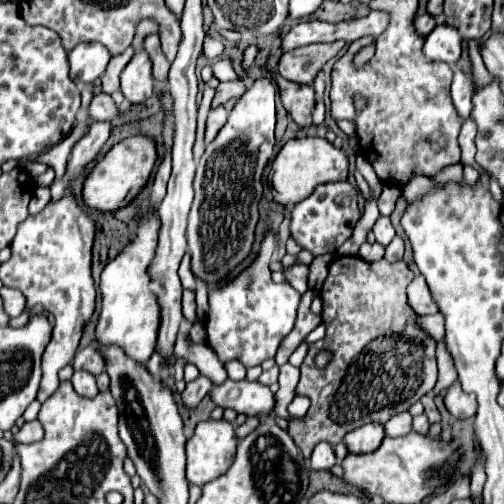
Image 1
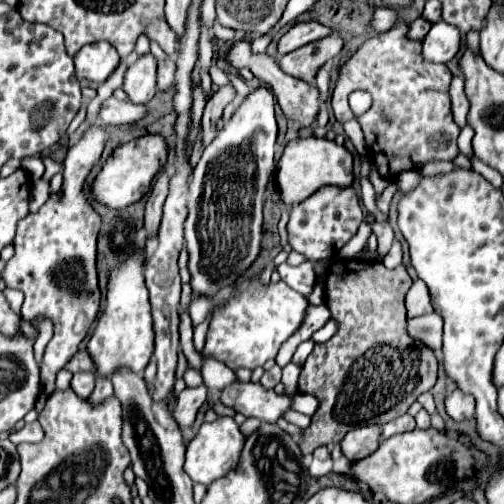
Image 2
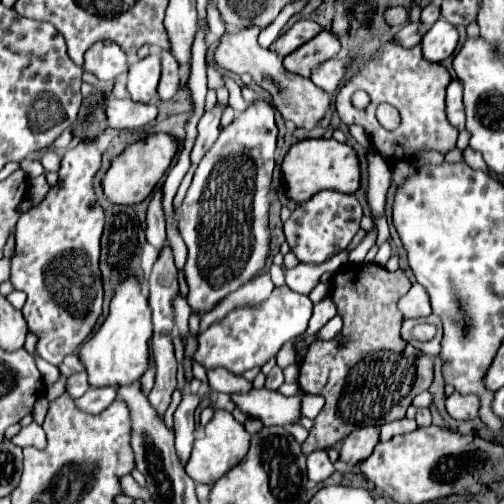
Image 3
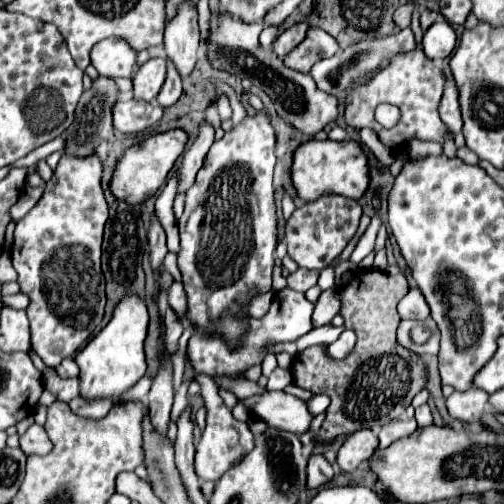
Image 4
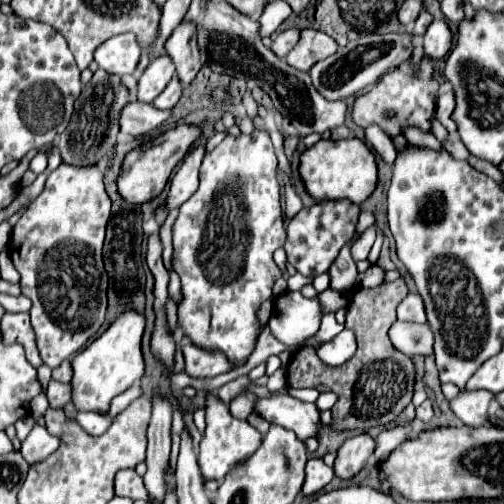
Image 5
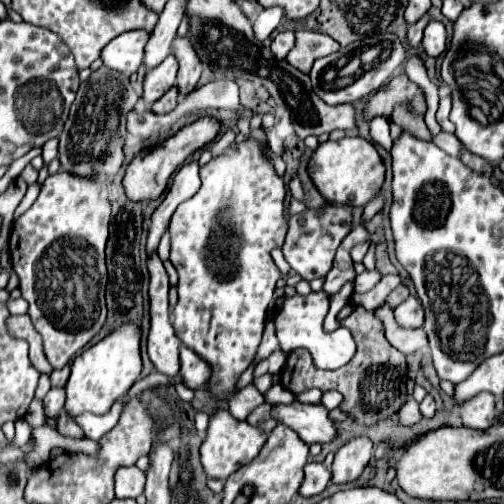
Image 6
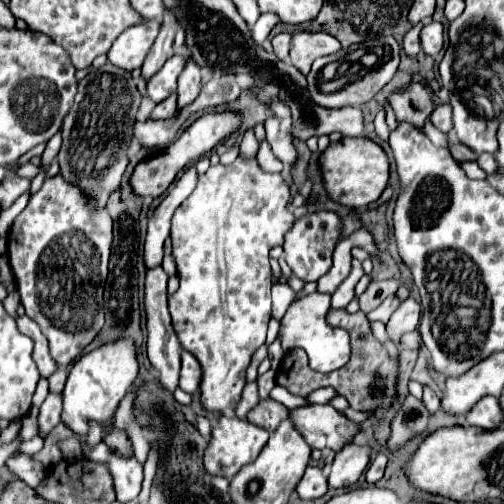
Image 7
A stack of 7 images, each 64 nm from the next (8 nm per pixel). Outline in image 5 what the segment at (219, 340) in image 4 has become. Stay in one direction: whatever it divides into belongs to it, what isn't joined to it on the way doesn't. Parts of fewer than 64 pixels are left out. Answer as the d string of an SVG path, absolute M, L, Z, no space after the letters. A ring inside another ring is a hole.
M290 292L282 296L282 308L274 304L272 316L268 320L270 334L286 346L302 346L320 328L320 302L318 298L304 298L300 292ZM188 338L182 344L184 360L186 360L186 372L194 378L212 378L224 372L232 370L232 362L222 352L204 350L196 344L192 344Z

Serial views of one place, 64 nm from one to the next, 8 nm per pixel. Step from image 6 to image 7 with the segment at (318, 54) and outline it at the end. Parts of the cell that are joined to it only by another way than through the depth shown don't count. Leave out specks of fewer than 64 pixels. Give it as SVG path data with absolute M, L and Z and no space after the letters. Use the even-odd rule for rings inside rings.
M296 32L292 40L290 60L302 72L308 74L316 58L328 56L340 50L340 42L326 32Z

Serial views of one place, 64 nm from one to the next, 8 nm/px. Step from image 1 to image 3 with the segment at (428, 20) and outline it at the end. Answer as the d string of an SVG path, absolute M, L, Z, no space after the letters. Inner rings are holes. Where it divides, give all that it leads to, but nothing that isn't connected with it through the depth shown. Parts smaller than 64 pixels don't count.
M410 22L410 24L406 24L406 26L394 36L394 40L396 40L400 46L404 46L404 48L412 48L412 46L420 44L422 36L426 34L426 30L428 30L428 26L424 26L422 22Z

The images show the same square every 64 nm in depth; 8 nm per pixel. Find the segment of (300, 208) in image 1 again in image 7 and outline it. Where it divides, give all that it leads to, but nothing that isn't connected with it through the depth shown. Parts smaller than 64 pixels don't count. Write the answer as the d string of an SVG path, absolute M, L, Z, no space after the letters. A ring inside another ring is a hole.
M322 210L322 212L312 212L312 214L298 218L294 222L292 230L286 234L286 240L282 246L284 260L292 268L294 276L302 278L304 282L314 282L314 280L322 278L332 266L332 252L340 238L340 232L342 232L342 220L336 212Z

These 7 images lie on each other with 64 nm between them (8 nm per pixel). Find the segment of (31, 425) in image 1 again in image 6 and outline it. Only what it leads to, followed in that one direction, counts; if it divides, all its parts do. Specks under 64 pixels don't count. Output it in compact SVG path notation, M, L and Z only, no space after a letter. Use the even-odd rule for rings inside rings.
M48 424L34 428L32 430L32 440L34 440L34 450L26 452L24 456L30 464L36 464L36 466L48 462L48 456L50 456L52 448L82 450L82 452L88 452L88 454L96 454L96 448L98 448L98 444L88 440L88 438L82 438L82 440L66 438L66 436L58 434L54 428L50 428Z

